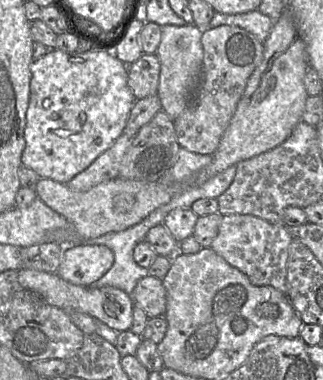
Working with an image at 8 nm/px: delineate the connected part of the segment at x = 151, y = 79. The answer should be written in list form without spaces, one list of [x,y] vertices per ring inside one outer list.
[[[145,54],[127,65],[127,83],[135,100],[157,95],[160,62],[156,54]]]

